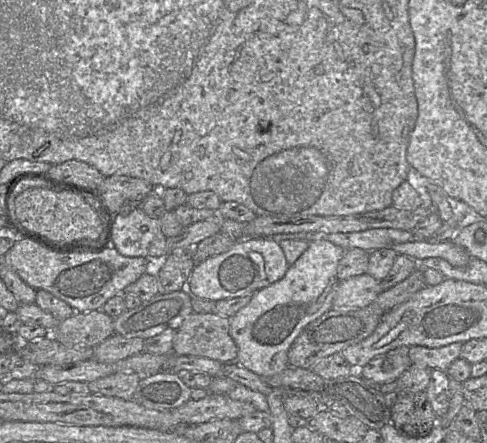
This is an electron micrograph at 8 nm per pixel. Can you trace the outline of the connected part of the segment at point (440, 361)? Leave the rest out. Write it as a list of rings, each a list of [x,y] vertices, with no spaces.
[[[460,342],[437,348],[411,346],[409,347],[411,366],[447,371],[451,363],[460,357],[462,346],[463,343]]]

